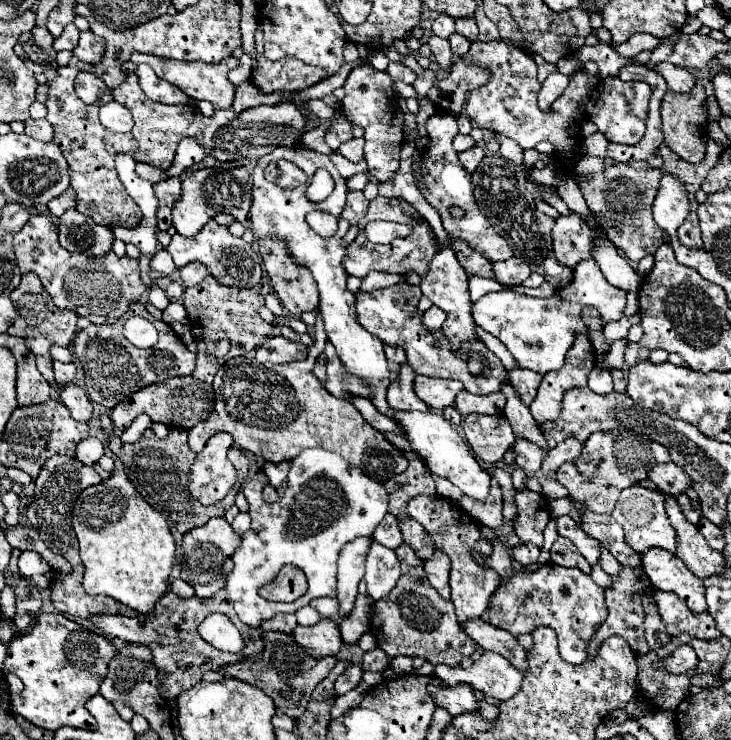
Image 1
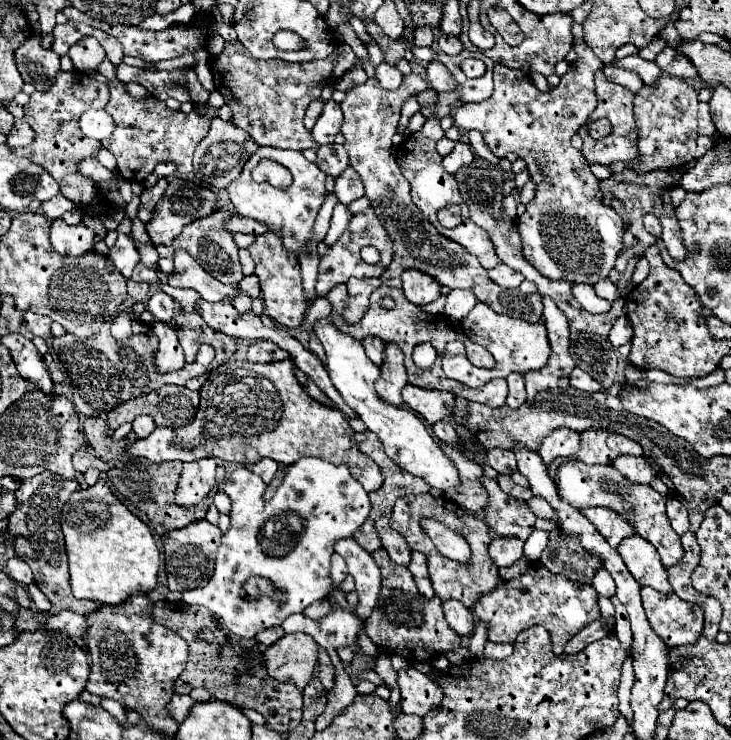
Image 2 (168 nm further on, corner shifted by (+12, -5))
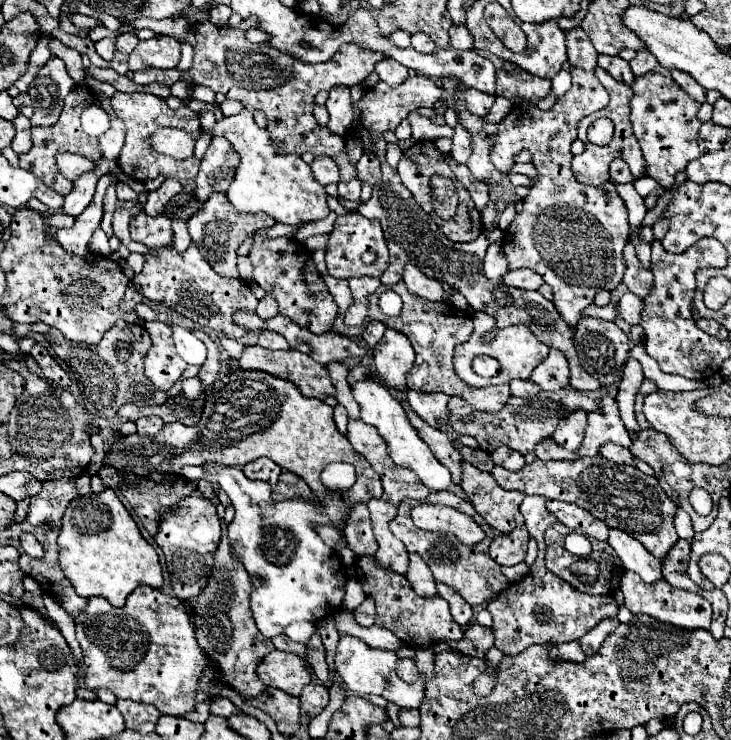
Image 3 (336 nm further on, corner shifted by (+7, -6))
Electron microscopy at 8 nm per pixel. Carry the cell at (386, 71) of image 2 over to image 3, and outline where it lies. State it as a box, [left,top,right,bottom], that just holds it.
[375,58,409,86]

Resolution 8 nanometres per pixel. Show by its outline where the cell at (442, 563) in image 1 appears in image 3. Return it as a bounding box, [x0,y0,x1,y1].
[405,554,437,598]

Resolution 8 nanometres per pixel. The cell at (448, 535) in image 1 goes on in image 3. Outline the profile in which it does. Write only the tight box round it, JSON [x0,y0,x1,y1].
[389,492,509,606]

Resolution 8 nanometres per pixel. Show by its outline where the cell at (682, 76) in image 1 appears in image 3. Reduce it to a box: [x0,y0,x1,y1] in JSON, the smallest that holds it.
[629,50,659,76]

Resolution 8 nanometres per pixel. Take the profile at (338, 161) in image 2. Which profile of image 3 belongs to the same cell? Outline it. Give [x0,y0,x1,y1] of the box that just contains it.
[311,156,339,186]

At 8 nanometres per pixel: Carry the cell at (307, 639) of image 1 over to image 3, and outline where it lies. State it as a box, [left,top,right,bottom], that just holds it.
[257,650,311,696]

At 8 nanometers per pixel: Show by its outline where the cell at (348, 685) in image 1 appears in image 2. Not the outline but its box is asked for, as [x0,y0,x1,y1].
[318,647,334,691]

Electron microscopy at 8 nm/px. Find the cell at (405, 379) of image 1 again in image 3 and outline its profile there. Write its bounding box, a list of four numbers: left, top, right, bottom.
[375,328,415,390]

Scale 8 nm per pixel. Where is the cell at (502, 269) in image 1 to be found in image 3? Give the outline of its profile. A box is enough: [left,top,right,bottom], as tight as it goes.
[503,270,543,290]

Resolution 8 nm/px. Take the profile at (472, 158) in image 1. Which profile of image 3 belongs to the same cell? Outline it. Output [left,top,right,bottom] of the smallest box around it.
[451,126,471,164]

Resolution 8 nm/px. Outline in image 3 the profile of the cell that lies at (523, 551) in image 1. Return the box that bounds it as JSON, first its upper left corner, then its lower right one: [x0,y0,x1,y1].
[489,526,529,566]

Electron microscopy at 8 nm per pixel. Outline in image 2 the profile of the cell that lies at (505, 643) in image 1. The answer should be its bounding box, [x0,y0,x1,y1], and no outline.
[444,599,474,635]

